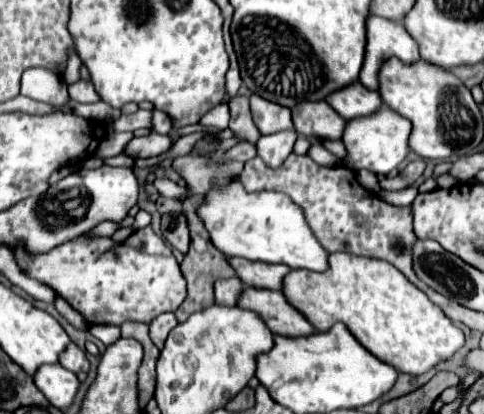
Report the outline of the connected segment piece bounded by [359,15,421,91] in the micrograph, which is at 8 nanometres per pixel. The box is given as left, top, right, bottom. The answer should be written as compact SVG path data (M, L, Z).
M371 15L367 21L367 55L359 81L367 89L377 91L381 65L391 57L397 57L407 65L417 63L421 59L417 47L419 45L415 45L415 39L403 25Z

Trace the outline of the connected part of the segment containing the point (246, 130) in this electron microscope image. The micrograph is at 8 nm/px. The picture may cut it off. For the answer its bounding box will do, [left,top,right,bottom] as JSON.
[229,97,261,143]

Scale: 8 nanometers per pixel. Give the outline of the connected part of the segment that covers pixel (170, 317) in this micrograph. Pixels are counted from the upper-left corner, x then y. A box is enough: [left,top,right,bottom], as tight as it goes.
[149,313,177,349]

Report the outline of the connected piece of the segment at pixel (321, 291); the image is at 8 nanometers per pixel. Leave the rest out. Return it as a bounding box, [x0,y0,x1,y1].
[283,253,465,375]

